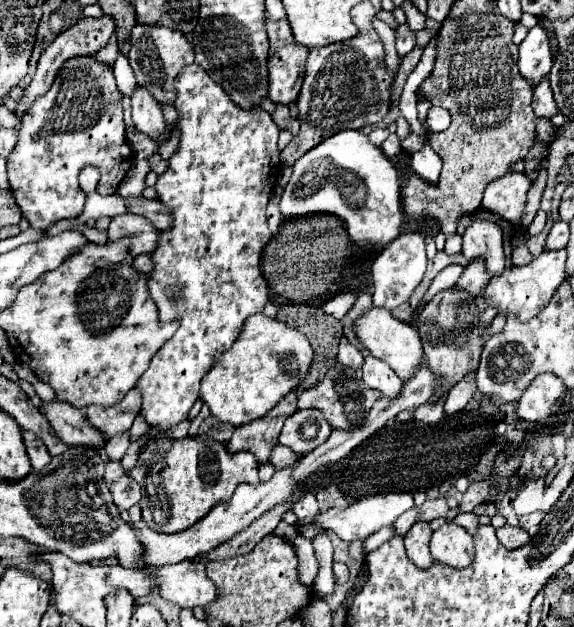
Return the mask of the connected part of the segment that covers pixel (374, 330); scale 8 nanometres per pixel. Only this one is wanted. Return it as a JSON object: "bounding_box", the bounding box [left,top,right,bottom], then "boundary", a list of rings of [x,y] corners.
{"bounding_box":[356,308,424,380],"boundary":[[[372,308],[364,316],[360,316],[356,320],[356,332],[358,332],[358,338],[362,340],[362,344],[370,350],[370,354],[384,360],[396,372],[396,376],[400,380],[412,378],[412,372],[416,372],[416,368],[420,368],[420,364],[424,364],[424,348],[422,348],[418,330],[408,322],[396,320],[384,308]]]}

